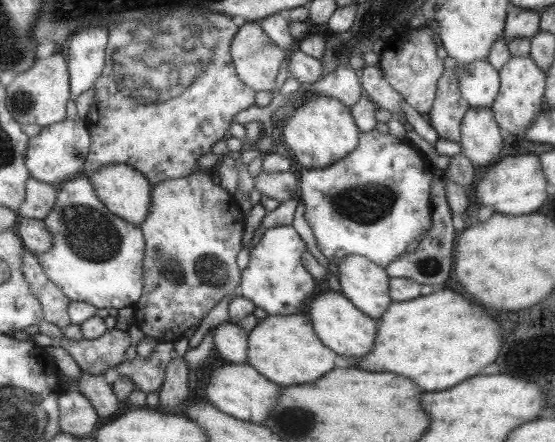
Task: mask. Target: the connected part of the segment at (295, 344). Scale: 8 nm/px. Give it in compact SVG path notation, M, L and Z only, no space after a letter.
M305 312L290 315L268 315L264 320L258 320L254 328L248 330L249 338L249 364L256 367L265 378L273 378L273 382L281 386L291 386L291 384L305 384L305 382L315 382L321 378L325 372L335 368L337 354L329 350L327 346L321 344L317 334L313 332L313 326L309 322L310 318Z

